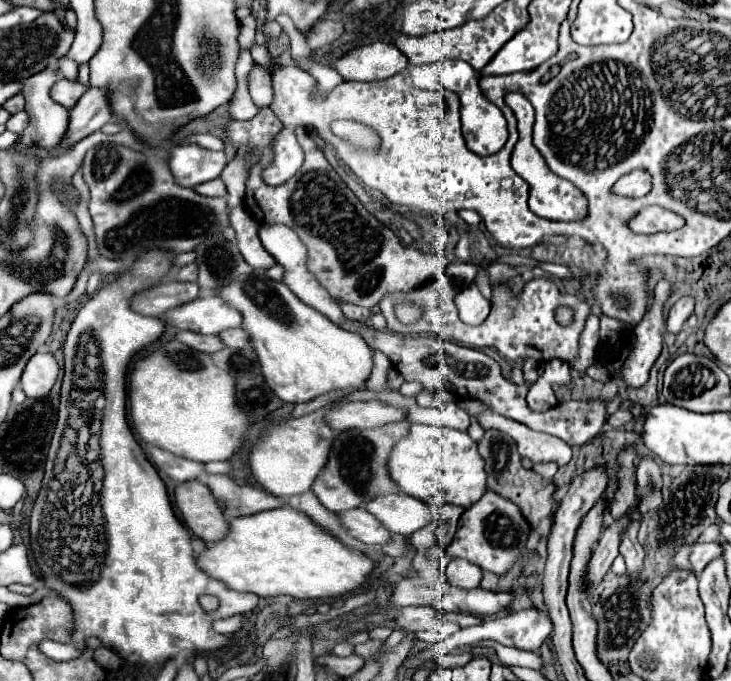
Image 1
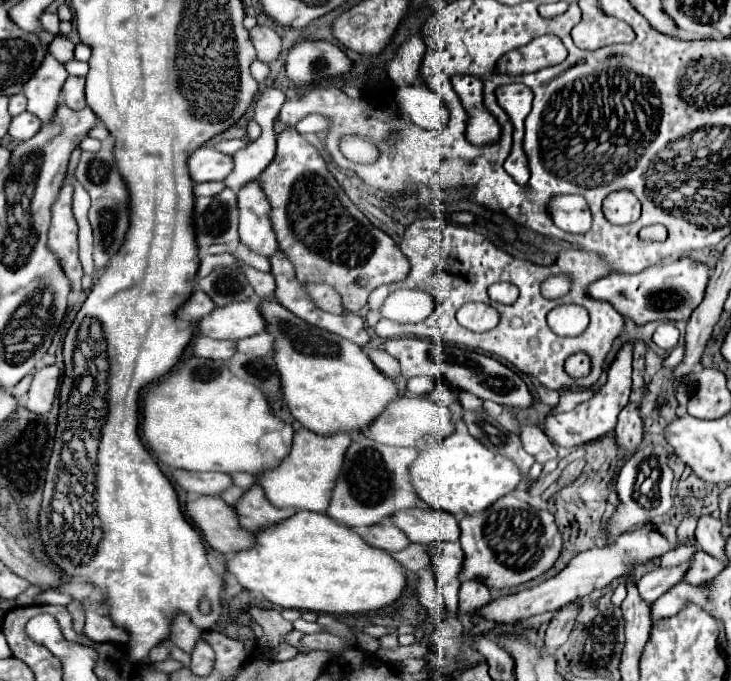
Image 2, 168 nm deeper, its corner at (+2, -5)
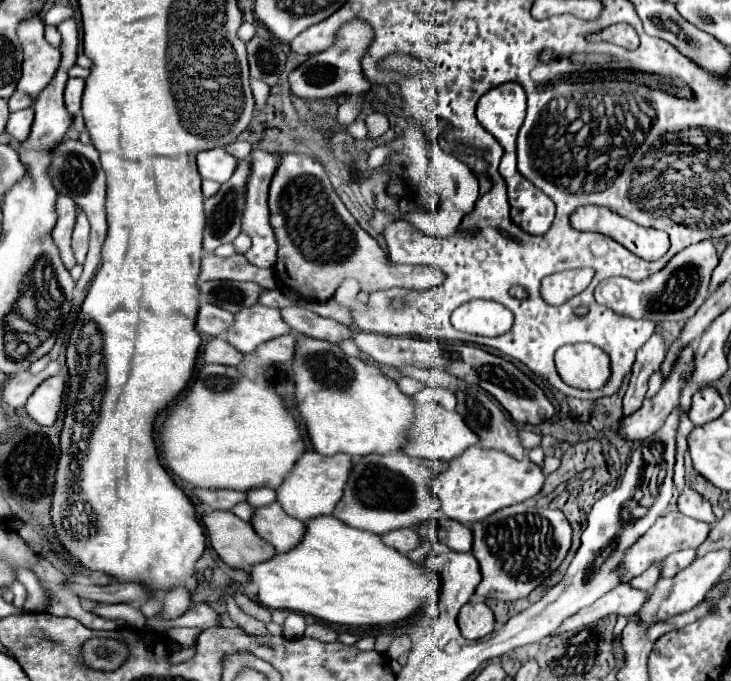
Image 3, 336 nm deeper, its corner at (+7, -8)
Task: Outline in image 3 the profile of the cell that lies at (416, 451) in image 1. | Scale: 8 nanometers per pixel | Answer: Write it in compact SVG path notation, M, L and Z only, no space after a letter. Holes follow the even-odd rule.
M476 446L476 448L468 448L468 452L464 452L456 460L450 460L448 468L442 470L440 474L436 474L434 492L440 500L442 512L448 518L458 520L462 524L470 524L470 522L478 522L478 520L490 516L492 512L496 512L500 508L520 504L520 502L536 496L540 492L542 484L544 484L542 470L540 470L540 466L532 464L530 460L520 462L520 460L508 456L506 452L484 450L484 448Z

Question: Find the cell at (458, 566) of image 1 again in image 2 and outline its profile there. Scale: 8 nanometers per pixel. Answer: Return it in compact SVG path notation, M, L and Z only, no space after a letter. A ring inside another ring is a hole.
M465 581L459 591L459 611L465 615L477 615L481 607L491 601L489 589L479 581Z

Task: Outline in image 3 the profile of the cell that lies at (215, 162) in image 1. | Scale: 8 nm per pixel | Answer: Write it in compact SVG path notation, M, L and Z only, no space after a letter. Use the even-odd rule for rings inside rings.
M224 148L216 150L204 150L198 154L198 172L202 178L216 180L216 182L226 182L238 166L238 160L230 156Z

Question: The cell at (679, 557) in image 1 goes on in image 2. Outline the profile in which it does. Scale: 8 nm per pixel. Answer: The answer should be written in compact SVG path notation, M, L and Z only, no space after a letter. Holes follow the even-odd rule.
M690 517L685 519L677 528L679 540L685 542L689 537L694 537L697 521Z

